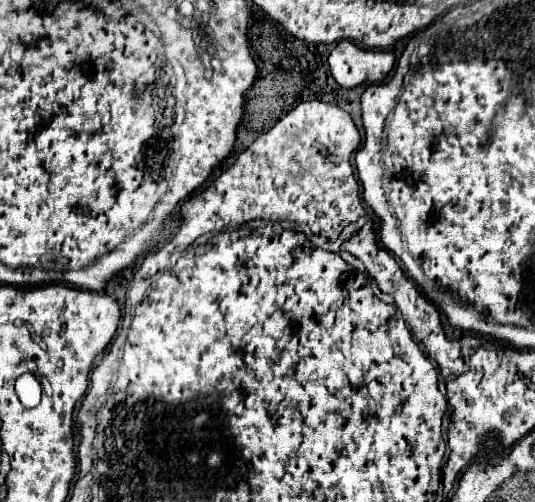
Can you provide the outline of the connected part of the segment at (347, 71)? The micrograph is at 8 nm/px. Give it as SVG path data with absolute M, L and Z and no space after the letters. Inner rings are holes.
M343 39L329 55L331 75L341 87L381 83L395 65L393 51L367 51Z

